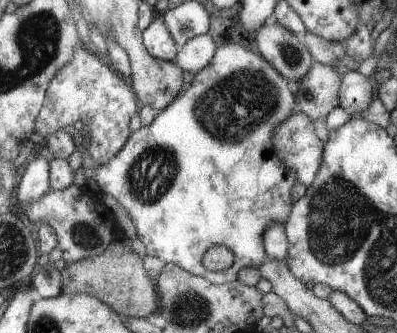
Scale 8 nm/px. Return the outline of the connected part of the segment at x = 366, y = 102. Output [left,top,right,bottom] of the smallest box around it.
[339,70,374,118]

